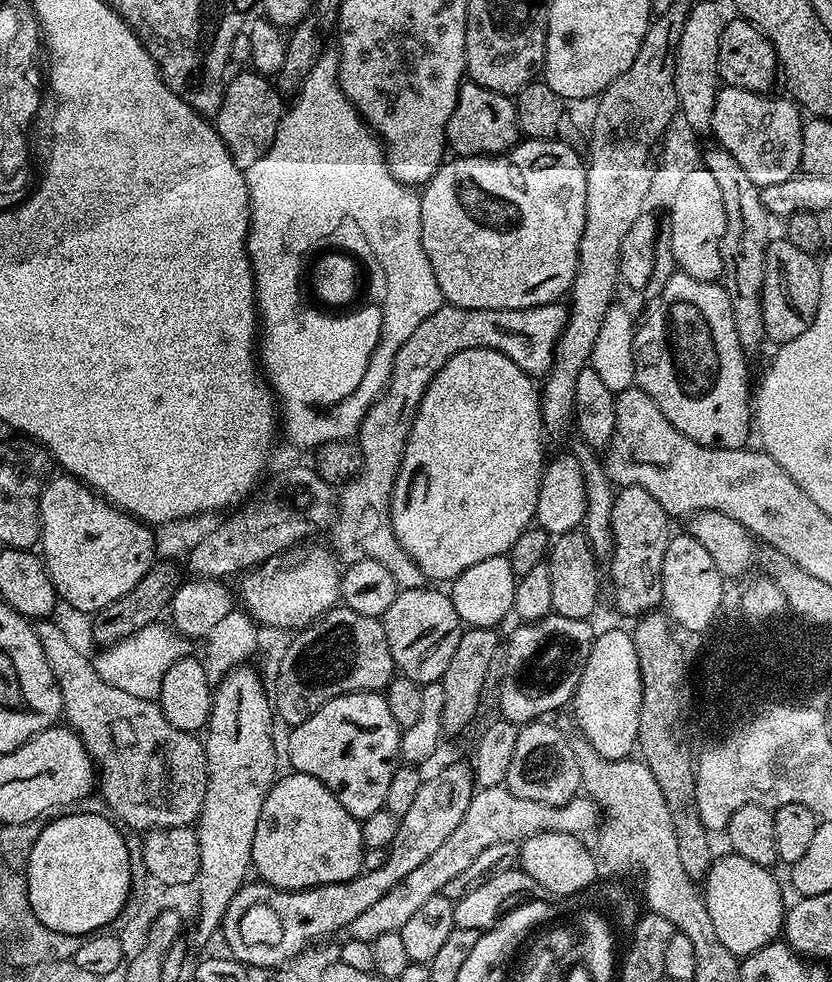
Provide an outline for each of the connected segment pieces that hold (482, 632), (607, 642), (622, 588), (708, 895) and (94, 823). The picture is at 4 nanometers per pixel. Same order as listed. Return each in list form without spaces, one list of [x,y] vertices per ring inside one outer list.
[[[465,627],[460,634],[458,650],[454,650],[454,658],[446,666],[446,674],[439,681],[442,694],[446,694],[442,706],[442,733],[456,736],[464,732],[472,724],[472,719],[480,712],[480,699],[484,696],[484,683],[492,672],[492,663],[496,660],[496,651],[501,651],[502,636],[496,628]]]
[[[612,628],[609,632],[600,632],[596,641],[592,643],[590,658],[582,672],[582,678],[578,682],[578,690],[572,698],[570,711],[576,715],[580,723],[579,731],[590,742],[598,754],[607,760],[623,760],[633,755],[637,747],[636,735],[638,734],[638,722],[640,721],[640,707],[642,706],[642,678],[640,677],[640,663],[636,647],[632,641],[631,631],[623,632],[620,628]]]
[[[630,486],[617,491],[612,511],[612,539],[614,541],[614,557],[616,556],[616,565],[612,568],[612,596],[616,599],[617,606],[626,615],[632,616],[631,618],[639,618],[645,612],[651,612],[661,603],[664,595],[662,562],[670,539],[668,523],[670,523],[670,517],[667,510],[658,502],[658,498],[654,498],[654,494],[650,494],[650,490]]]
[[[727,854],[721,858],[713,859],[712,868],[702,884],[704,904],[710,910],[710,918],[714,922],[714,934],[718,934],[722,946],[730,950],[737,958],[748,956],[752,952],[762,950],[762,946],[773,943],[781,935],[784,926],[784,913],[786,903],[780,893],[780,884],[771,875],[769,869],[758,866],[746,858],[735,854]]]
[[[73,811],[73,816],[60,814],[49,819],[42,834],[34,842],[26,861],[26,877],[29,888],[29,904],[34,914],[52,930],[81,934],[96,934],[124,908],[128,891],[132,888],[134,875],[131,872],[130,855],[124,841],[125,833],[107,815]]]

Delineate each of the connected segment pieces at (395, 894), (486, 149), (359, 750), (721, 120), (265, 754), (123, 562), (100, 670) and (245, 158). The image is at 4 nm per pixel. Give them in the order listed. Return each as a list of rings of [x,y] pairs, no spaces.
[[[506,786],[473,791],[470,810],[466,810],[466,815],[462,817],[462,822],[458,822],[454,834],[450,834],[450,838],[446,838],[446,842],[442,842],[442,846],[438,846],[438,850],[434,850],[434,854],[430,854],[430,858],[426,858],[418,870],[410,870],[410,874],[406,874],[402,882],[382,894],[382,898],[378,898],[370,910],[358,914],[358,918],[354,918],[354,922],[348,925],[347,935],[354,940],[371,942],[383,932],[399,932],[429,898],[441,895],[446,882],[450,882],[450,878],[455,878],[457,874],[462,874],[462,870],[466,870],[466,866],[470,866],[474,858],[486,850],[486,846],[516,844],[543,832],[580,836],[595,826],[596,812],[598,813],[597,801],[584,794],[577,794],[570,802],[551,808],[542,802],[518,798],[518,794],[510,794]]]
[[[471,82],[460,85],[458,102],[448,123],[449,149],[456,156],[502,156],[521,139],[522,133],[516,121],[516,106],[509,97],[494,90],[486,90]]]
[[[351,692],[345,696],[334,698],[330,702],[326,702],[326,706],[322,706],[310,718],[306,718],[306,722],[295,725],[291,729],[292,732],[288,736],[288,760],[292,763],[291,767],[302,774],[310,774],[310,778],[318,778],[318,782],[322,782],[322,786],[326,786],[331,790],[338,802],[342,802],[342,806],[346,806],[346,810],[350,810],[350,814],[359,821],[370,818],[370,814],[377,812],[379,808],[384,807],[386,802],[386,790],[390,790],[390,778],[394,778],[400,759],[400,733],[402,729],[398,726],[398,722],[394,722],[394,714],[390,714],[390,706],[386,702],[386,698],[380,692]]]
[[[721,87],[714,102],[711,135],[716,135],[715,143],[725,148],[734,159],[746,170],[746,175],[757,184],[760,189],[774,186],[777,182],[786,182],[791,176],[801,171],[802,158],[802,130],[805,121],[800,120],[802,112],[791,99],[775,100],[775,95],[762,92],[751,92],[741,88]]]
[[[237,666],[225,672],[215,685],[212,693],[212,713],[208,719],[206,735],[202,743],[208,763],[206,798],[200,811],[200,818],[194,831],[200,847],[200,872],[194,881],[195,899],[200,899],[200,909],[196,912],[196,940],[204,944],[212,935],[221,931],[224,915],[238,890],[244,887],[246,877],[252,868],[252,847],[254,830],[258,827],[258,814],[262,814],[262,802],[270,794],[278,779],[276,772],[276,740],[272,737],[274,704],[270,692],[264,689],[260,676],[252,666]]]
[[[67,474],[53,475],[40,495],[40,544],[42,559],[48,567],[57,597],[80,612],[95,614],[110,606],[122,594],[130,594],[138,582],[157,563],[156,532],[142,520],[112,507],[102,496],[96,495],[87,484]]]
[[[153,622],[142,630],[130,634],[130,638],[122,638],[117,644],[103,649],[99,653],[101,656],[95,657],[94,660],[96,673],[102,678],[102,682],[106,682],[110,686],[118,686],[118,690],[126,690],[126,694],[134,694],[134,698],[156,700],[162,690],[162,678],[166,678],[166,670],[170,670],[170,666],[174,666],[174,662],[189,655],[190,648],[188,647],[190,647],[189,641],[181,636],[175,628],[164,622]]]
[[[243,70],[233,81],[226,84],[220,109],[216,111],[214,123],[216,133],[222,138],[230,158],[238,167],[254,166],[270,150],[280,125],[280,117],[286,111],[286,100],[280,96],[275,83],[255,70]]]

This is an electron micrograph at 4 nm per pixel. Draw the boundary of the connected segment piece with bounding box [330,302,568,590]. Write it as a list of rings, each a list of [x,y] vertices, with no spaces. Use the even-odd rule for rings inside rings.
[[[445,303],[398,350],[392,363],[392,375],[388,377],[386,391],[373,402],[364,421],[360,423],[358,447],[360,458],[358,474],[343,485],[344,493],[338,496],[338,511],[330,525],[331,547],[341,561],[369,560],[378,562],[390,570],[397,589],[425,587],[424,571],[406,554],[392,529],[392,491],[404,447],[412,429],[418,406],[430,382],[446,366],[450,358],[464,350],[489,348],[498,350],[514,362],[527,376],[543,377],[552,371],[552,357],[560,335],[568,325],[568,308],[563,303],[547,304],[537,308],[518,310],[478,310],[455,308]]]

